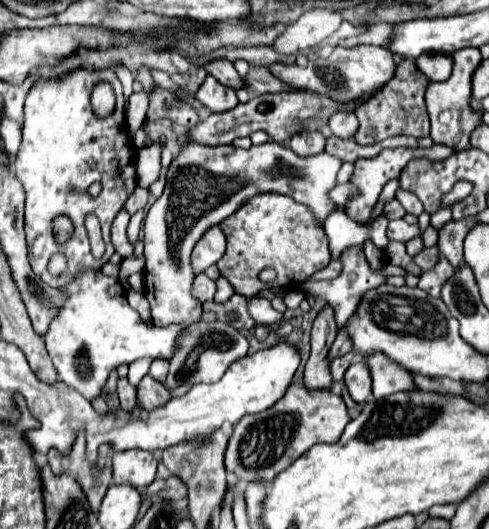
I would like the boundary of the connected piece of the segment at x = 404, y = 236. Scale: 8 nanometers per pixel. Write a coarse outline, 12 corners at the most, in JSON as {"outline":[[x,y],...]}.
{"outline":[[404,219],[390,221],[388,237],[410,241],[422,235],[420,227]]}

